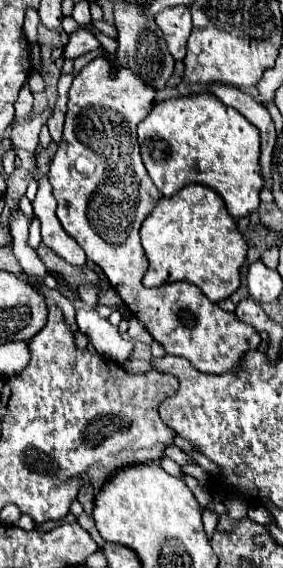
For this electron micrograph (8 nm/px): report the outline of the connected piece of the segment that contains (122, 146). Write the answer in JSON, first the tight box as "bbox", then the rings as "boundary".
{"bbox":[49,57,261,375],"boundary":[[[105,57],[93,59],[75,75],[69,87],[63,139],[59,143],[57,153],[53,155],[51,169],[49,169],[49,183],[57,199],[57,219],[61,221],[63,229],[81,245],[87,259],[91,259],[101,267],[111,287],[119,293],[119,297],[133,313],[133,317],[137,317],[145,325],[151,337],[159,345],[163,345],[163,349],[169,355],[185,357],[201,373],[219,375],[235,369],[235,365],[239,363],[245,351],[257,349],[261,341],[259,333],[253,327],[239,321],[235,313],[227,313],[219,309],[217,303],[207,301],[207,297],[203,297],[201,289],[195,285],[171,283],[171,285],[147,289],[141,283],[141,277],[145,275],[149,263],[139,243],[139,227],[161,199],[161,193],[149,179],[147,169],[141,161],[135,131],[139,121],[143,121],[147,113],[153,109],[153,97],[155,97],[153,87],[139,81],[139,77],[135,77],[135,73],[131,73],[129,69],[113,65]]]}

